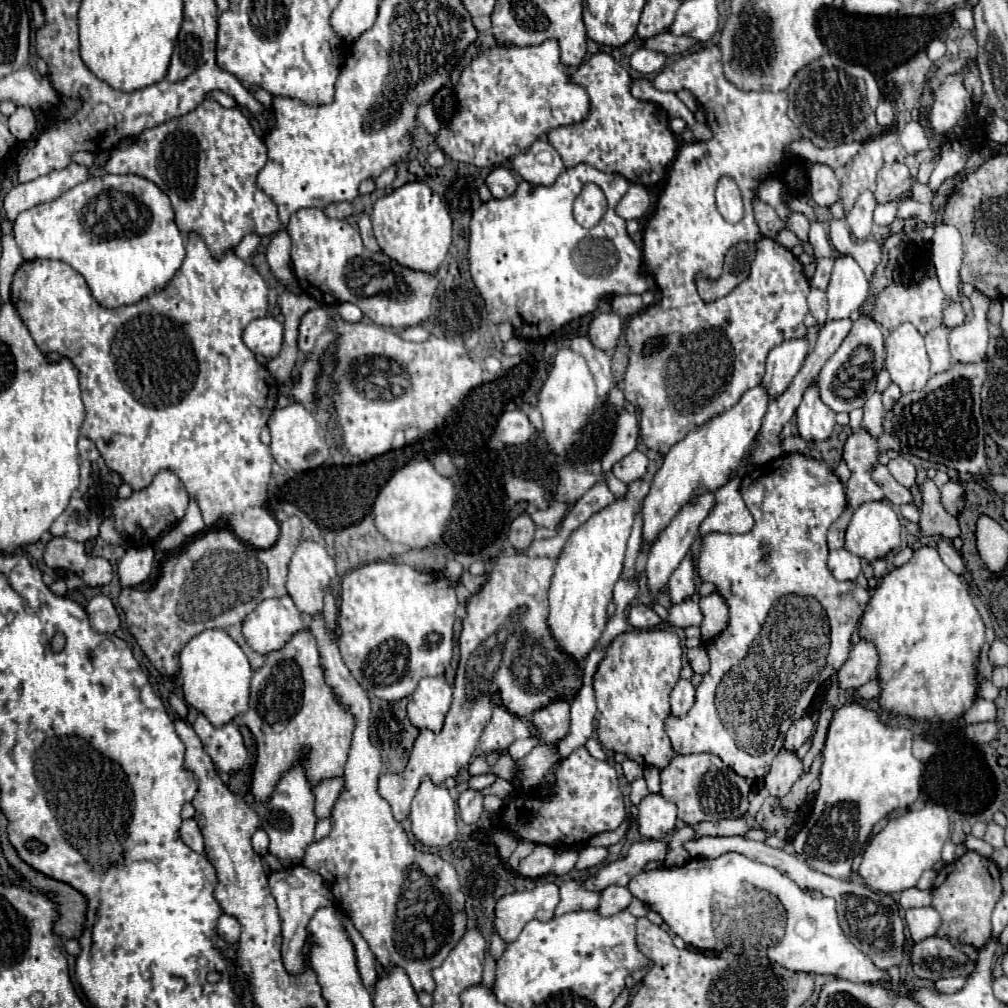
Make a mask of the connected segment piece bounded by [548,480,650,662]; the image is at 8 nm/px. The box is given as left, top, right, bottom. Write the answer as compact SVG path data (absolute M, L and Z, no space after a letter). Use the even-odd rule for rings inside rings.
M634 480L628 484L628 492L616 498L614 504L602 508L582 526L578 526L566 540L560 556L556 558L552 586L550 586L550 616L548 624L554 638L562 644L564 652L570 652L574 660L582 660L600 640L606 626L606 606L612 598L612 590L622 572L626 542L632 530L634 512L648 494L650 484Z

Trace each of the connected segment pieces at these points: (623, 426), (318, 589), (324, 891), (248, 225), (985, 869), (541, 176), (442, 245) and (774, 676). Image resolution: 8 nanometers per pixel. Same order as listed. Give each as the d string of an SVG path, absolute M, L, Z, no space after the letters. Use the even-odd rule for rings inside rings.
M612 386L610 402L616 408L616 432L614 432L610 448L602 456L602 462L600 462L602 472L610 472L616 462L620 462L624 456L628 456L636 448L636 440L640 432L636 416L628 414L628 410L624 408L624 402L626 402L624 392L618 386Z
M302 540L290 560L290 566L288 566L288 582L286 582L286 588L288 588L288 594L290 598L294 600L296 608L304 614L318 614L324 606L324 590L328 588L328 584L336 578L336 562L334 558L326 552L326 548L318 542L312 542L312 540Z
M296 866L296 868L284 868L284 870L270 870L268 872L268 884L272 890L272 896L278 902L278 912L282 916L282 936L284 936L284 944L282 944L282 958L284 958L284 966L290 974L298 974L304 970L304 958L302 958L302 946L306 942L306 926L310 922L310 918L314 916L314 912L322 906L332 906L334 904L334 896L326 884L326 880L306 868L306 866Z
M204 100L192 112L142 132L128 148L114 150L104 170L108 174L138 174L158 184L172 200L178 228L182 228L182 232L198 232L210 252L220 256L224 250L232 250L246 234L268 236L280 230L274 202L256 186L256 174L264 164L266 144L252 130L250 120L238 108L224 108L214 100Z
M966 852L952 864L946 864L930 890L932 894L932 908L940 914L942 922L936 932L940 938L952 938L964 946L972 946L980 950L992 936L990 916L996 902L1002 898L1002 884L1000 884L1000 868L990 860L980 856L978 852Z
M536 140L526 152L512 158L512 168L530 184L550 186L564 170L564 164L550 142ZM540 152L548 154L548 160L538 160Z
M422 182L404 184L380 198L372 212L372 230L384 254L410 270L426 274L438 272L452 242L452 218L440 196Z
M798 452L782 454L748 472L742 478L740 492L754 518L752 530L746 534L714 532L704 536L696 560L700 580L712 582L716 592L724 598L730 610L730 624L706 646L710 670L696 686L694 706L684 718L670 716L666 720L666 734L676 752L716 754L738 776L756 780L768 774L770 762L782 750L790 724L806 714L818 686L832 676L834 662L836 672L846 662L852 632L858 626L870 594L856 582L836 580L826 566L828 526L838 520L846 508L844 484L826 460L806 458Z

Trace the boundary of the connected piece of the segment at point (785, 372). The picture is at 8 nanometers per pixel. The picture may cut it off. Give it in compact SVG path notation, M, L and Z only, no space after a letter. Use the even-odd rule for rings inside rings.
M802 338L802 340L786 340L768 354L766 372L760 386L766 390L770 400L786 392L786 388L802 368L806 352L808 352L808 340Z

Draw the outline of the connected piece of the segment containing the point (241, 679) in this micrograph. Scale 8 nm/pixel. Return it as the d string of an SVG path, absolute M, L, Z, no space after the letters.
M204 630L184 646L180 652L180 678L184 700L202 712L216 728L248 710L252 670L242 648L222 630Z

